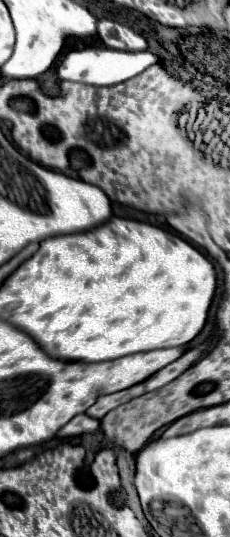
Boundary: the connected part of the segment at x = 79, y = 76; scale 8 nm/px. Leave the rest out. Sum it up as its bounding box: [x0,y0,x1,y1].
[56,46,160,86]

